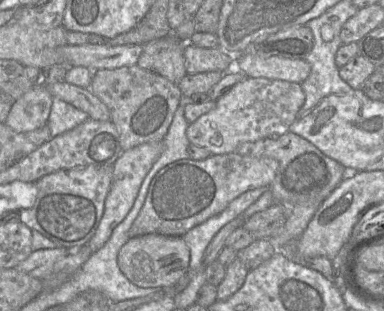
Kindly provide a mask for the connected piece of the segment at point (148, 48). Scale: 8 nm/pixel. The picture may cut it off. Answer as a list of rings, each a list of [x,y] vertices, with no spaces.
[[[172,34],[144,44],[137,65],[178,84],[187,71],[184,62],[184,42]]]

